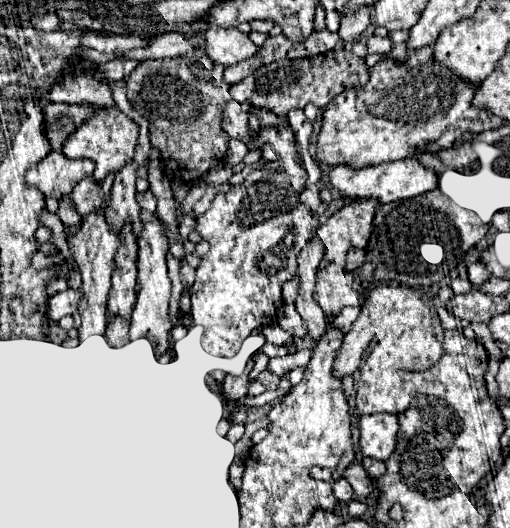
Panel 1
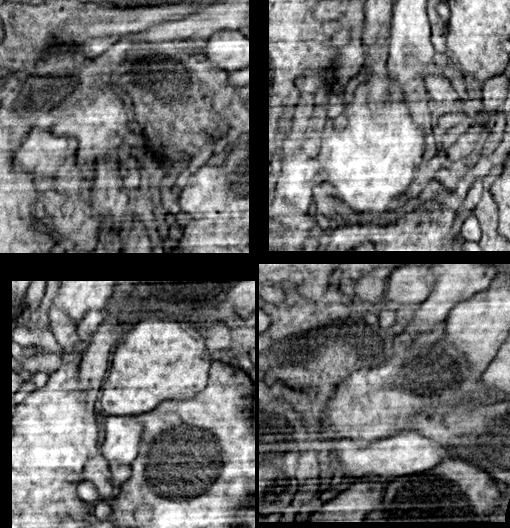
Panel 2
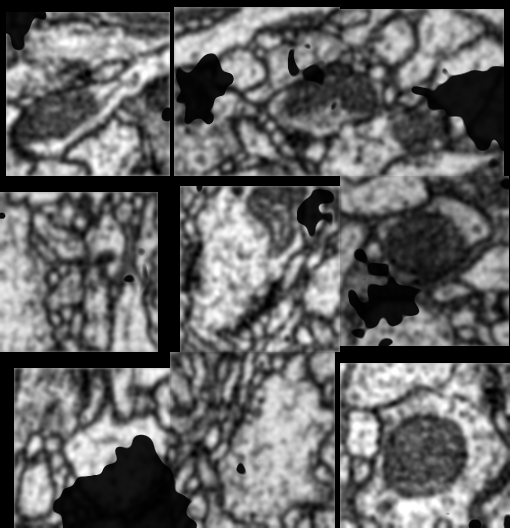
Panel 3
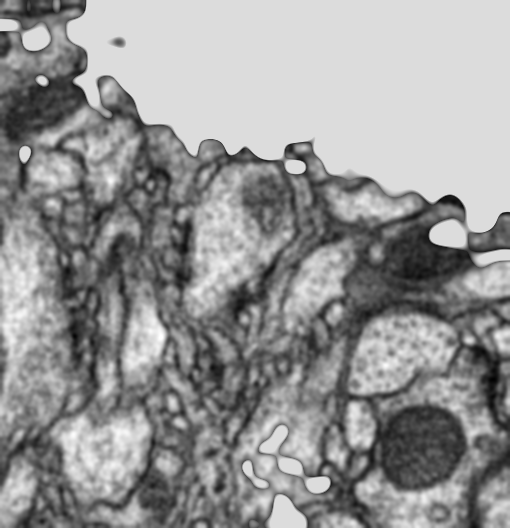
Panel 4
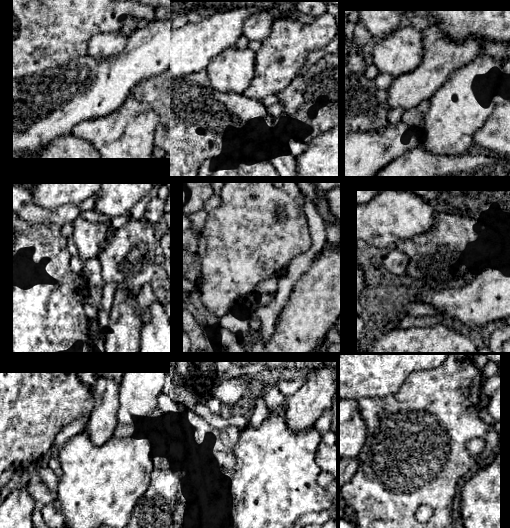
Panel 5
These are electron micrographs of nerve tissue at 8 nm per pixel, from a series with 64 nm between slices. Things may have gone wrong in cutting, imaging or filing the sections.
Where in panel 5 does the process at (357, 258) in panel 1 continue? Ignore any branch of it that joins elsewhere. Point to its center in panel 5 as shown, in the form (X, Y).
(396, 262)

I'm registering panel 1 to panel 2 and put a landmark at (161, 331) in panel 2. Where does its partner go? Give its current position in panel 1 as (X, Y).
(395, 300)

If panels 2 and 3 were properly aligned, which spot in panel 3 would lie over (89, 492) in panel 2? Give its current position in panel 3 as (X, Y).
(328, 476)

